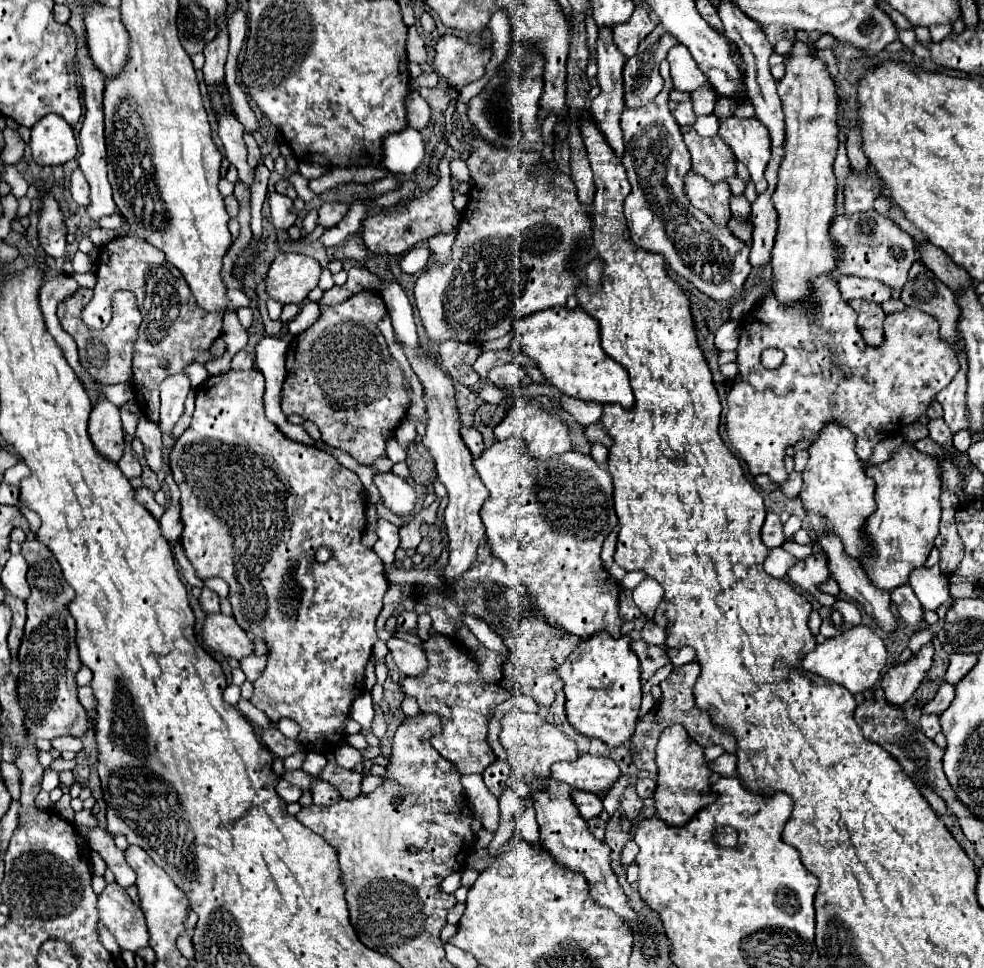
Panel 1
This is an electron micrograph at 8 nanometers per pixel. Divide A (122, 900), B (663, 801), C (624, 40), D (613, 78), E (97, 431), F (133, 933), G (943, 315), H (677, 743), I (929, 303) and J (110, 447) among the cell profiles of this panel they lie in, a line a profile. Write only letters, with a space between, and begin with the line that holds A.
A F
B H
C
D
E J
G I

